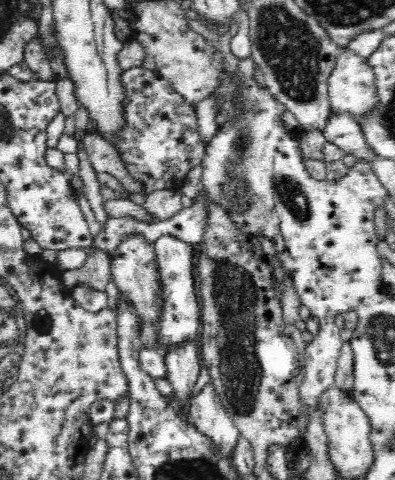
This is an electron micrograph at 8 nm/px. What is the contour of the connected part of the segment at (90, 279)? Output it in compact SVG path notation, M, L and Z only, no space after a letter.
M88 246L87 250L86 263L81 268L71 269L62 274L61 282L69 288L80 283L104 292L111 277L110 258L103 248L94 250Z

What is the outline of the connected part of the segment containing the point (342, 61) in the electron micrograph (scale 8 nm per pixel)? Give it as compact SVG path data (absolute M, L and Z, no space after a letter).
M342 47L328 81L331 110L347 112L360 122L360 118L375 104L374 71L367 58L358 56L351 48Z

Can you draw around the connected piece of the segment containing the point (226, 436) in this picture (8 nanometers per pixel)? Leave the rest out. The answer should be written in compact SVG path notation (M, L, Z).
M213 382L206 384L200 393L193 395L189 405L186 416L188 421L193 423L202 434L212 438L222 455L231 457L232 448L236 446L240 431L221 403Z

